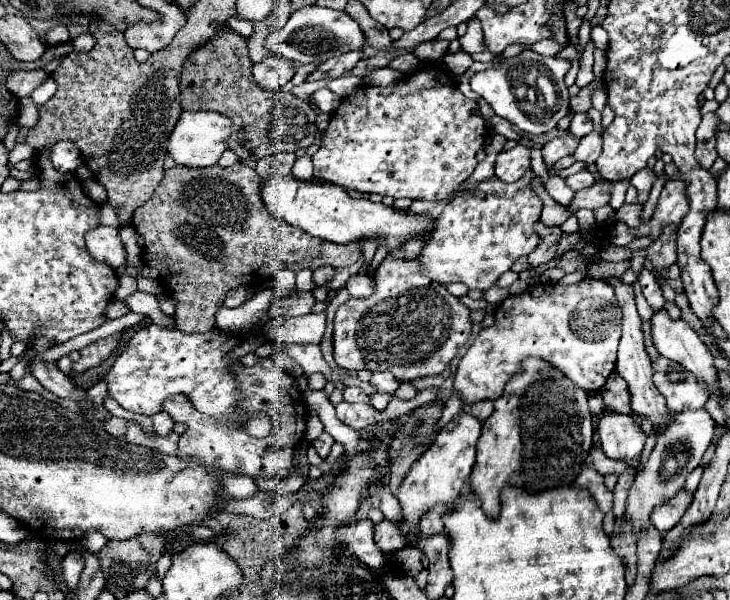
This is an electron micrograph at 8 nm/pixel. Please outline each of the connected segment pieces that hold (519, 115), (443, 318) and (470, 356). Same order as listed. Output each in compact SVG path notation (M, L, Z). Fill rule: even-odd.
M523 51L515 57L503 59L495 67L471 75L469 85L495 109L499 117L507 119L525 133L541 135L551 131L559 123L559 119L569 113L569 93L563 81L569 67L569 59L543 57L535 51Z
M401 245L391 249L375 269L369 265L365 269L373 271L375 291L367 299L349 299L337 309L333 327L335 363L349 371L391 371L399 383L441 373L471 337L469 309L457 297L453 297L447 287L425 277L415 259L405 259Z
M589 277L575 285L537 283L521 295L507 297L495 309L495 323L483 329L461 357L453 391L463 403L497 399L521 361L533 355L553 363L573 383L595 393L615 373L619 339L621 307L611 285ZM535 317L541 317L541 325Z

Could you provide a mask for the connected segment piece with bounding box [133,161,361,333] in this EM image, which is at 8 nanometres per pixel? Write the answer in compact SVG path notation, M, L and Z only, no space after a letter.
M237 161L231 167L213 165L209 169L173 167L165 171L165 177L157 185L153 197L135 209L133 225L145 237L143 261L149 267L159 269L161 285L169 287L171 297L177 301L175 323L183 333L205 333L215 327L215 313L223 305L227 293L239 285L258 287L277 271L301 271L331 265L347 267L361 257L361 245L337 245L319 237L313 237L287 221L273 217L261 201L261 179L255 169Z

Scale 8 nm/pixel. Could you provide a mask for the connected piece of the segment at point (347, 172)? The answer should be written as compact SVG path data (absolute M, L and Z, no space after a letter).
M433 65L423 67L395 85L367 85L345 97L339 109L331 115L329 127L323 133L321 149L313 155L315 177L349 191L367 195L379 193L393 199L407 197L413 201L441 201L455 193L455 189L473 173L477 165L477 149L487 143L489 131L477 103L467 99L457 85L451 85L443 69L437 71L439 75L433 75Z

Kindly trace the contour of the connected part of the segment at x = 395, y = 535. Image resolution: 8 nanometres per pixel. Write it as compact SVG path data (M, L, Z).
M385 519L379 525L375 525L375 543L383 549L385 559L393 561L393 555L395 555L393 549L401 549L403 545L407 545L407 537L399 531L395 523Z

